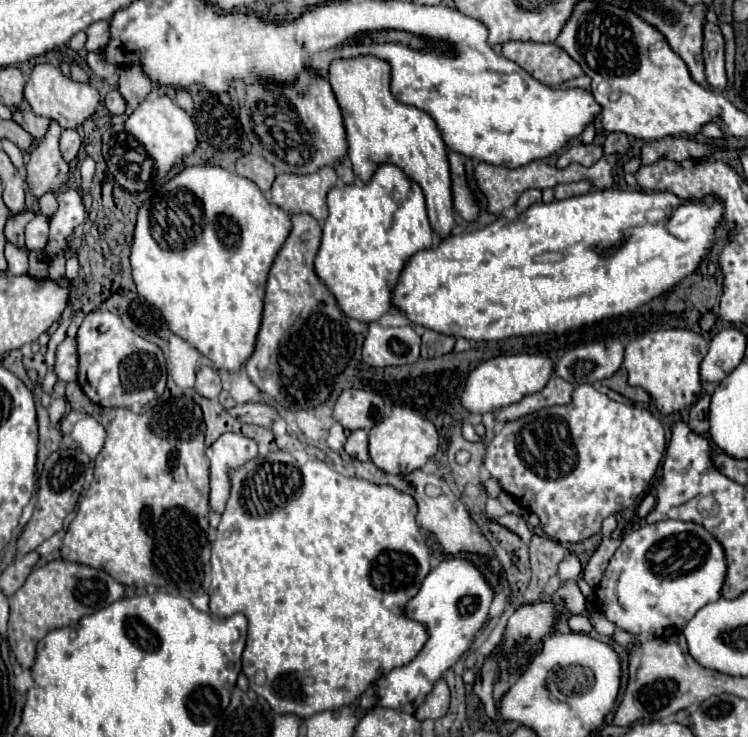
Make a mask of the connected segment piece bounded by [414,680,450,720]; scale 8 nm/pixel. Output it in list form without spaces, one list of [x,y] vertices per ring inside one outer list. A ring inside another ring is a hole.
[[[440,680],[434,690],[426,696],[424,704],[420,706],[420,710],[414,714],[418,720],[438,720],[448,712],[448,704],[450,704],[450,690],[448,684],[444,680]]]

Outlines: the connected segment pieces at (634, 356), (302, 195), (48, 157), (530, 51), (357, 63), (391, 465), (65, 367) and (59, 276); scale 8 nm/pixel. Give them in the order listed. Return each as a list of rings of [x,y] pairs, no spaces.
[[[672,328],[672,330],[656,330],[656,332],[646,332],[644,336],[640,338],[634,338],[626,350],[624,350],[624,366],[628,370],[628,384],[630,386],[640,386],[644,388],[656,402],[658,410],[662,414],[672,414],[672,412],[678,412],[690,404],[694,404],[702,392],[702,386],[700,386],[700,362],[702,358],[706,356],[708,352],[708,342],[692,332],[692,330],[686,330],[686,328]]]
[[[322,166],[314,174],[278,174],[272,190],[270,200],[288,214],[308,212],[318,222],[324,222],[328,216],[326,194],[338,182],[336,172],[332,166]]]
[[[52,120],[44,140],[30,150],[30,160],[26,164],[26,182],[36,198],[46,192],[58,192],[68,180],[68,164],[58,150],[60,132],[60,124]]]
[[[506,42],[502,56],[528,70],[542,84],[562,84],[582,74],[582,68],[556,44]]]
[[[354,56],[336,58],[330,62],[328,80],[332,84],[334,96],[342,110],[348,158],[352,162],[354,174],[368,182],[372,172],[380,164],[396,164],[406,172],[406,176],[420,184],[426,196],[428,218],[432,228],[440,236],[448,236],[454,228],[452,214],[452,190],[448,156],[436,122],[422,110],[398,102],[390,92],[390,64],[376,56]]]
[[[394,406],[390,416],[384,416],[378,424],[370,428],[370,458],[372,462],[392,474],[400,472],[412,472],[416,468],[422,468],[426,460],[430,460],[438,450],[438,432],[434,424],[422,416],[418,416],[408,406]]]
[[[68,338],[58,344],[56,348],[56,364],[54,370],[58,380],[62,382],[74,382],[76,380],[76,370],[78,370],[78,352],[76,352],[76,340]]]
[[[58,256],[56,260],[52,260],[48,264],[48,278],[54,282],[62,282],[64,280],[64,256]]]

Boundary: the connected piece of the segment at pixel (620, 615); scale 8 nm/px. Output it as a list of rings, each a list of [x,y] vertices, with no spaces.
[[[662,520],[630,532],[604,572],[596,588],[602,614],[618,628],[640,638],[672,636],[706,604],[720,598],[726,558],[716,538],[698,524]]]

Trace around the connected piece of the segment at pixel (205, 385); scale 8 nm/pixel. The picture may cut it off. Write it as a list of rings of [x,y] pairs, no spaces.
[[[202,366],[196,374],[196,392],[204,398],[216,398],[222,390],[222,382],[218,376],[218,370],[210,368],[210,366]]]

